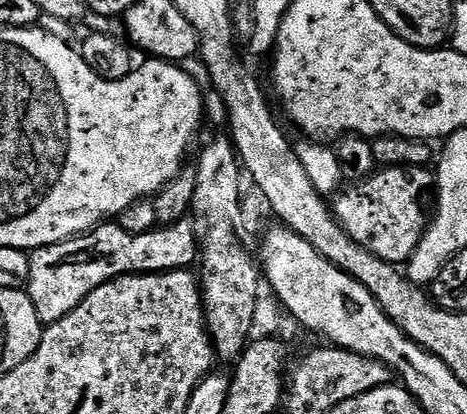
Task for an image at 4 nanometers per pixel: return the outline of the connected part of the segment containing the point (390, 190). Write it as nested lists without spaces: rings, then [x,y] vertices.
[[[389,166],[376,169],[374,173],[360,181],[363,182],[360,186],[351,186],[347,191],[344,189],[334,199],[334,201],[336,200],[336,202],[333,202],[335,216],[345,228],[345,232],[349,232],[349,236],[353,236],[359,244],[369,252],[373,252],[381,260],[392,264],[406,263],[413,256],[419,241],[423,239],[425,218],[423,222],[423,202],[419,197],[422,196],[423,189],[430,182],[432,185],[433,182],[432,175],[430,178],[426,174],[427,172],[426,169],[418,166]]]

